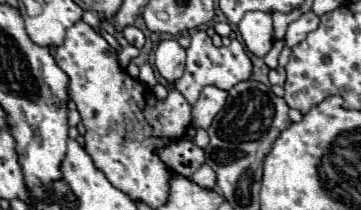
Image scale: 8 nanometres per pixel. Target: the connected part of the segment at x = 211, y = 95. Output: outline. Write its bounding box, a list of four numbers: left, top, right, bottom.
[192,87,228,129]

